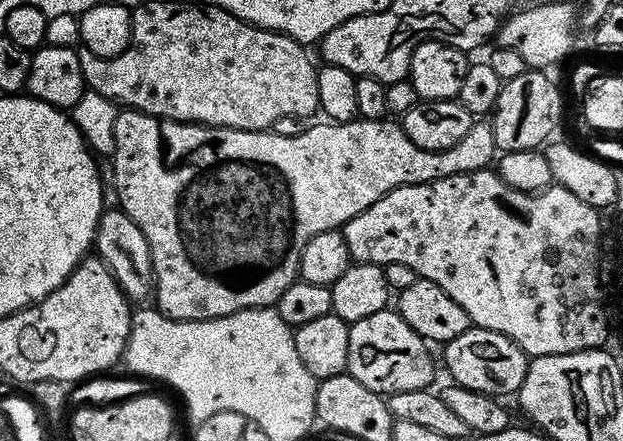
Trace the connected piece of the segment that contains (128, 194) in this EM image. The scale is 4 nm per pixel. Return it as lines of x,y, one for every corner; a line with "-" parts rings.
133,110
119,111
115,126
115,152
112,157
114,163
114,192
118,195
117,207
140,226
144,238
148,242
148,250
154,267
154,294
158,311
170,320
215,320
228,314
236,314
240,310
249,308
272,308
277,305
280,294
288,290
294,281
299,279
298,267
304,246
316,234
333,232
341,229
356,214
368,210
372,202
380,202
384,194
396,190
400,186
409,184
423,184
440,178
452,178
452,174
468,174
479,172
481,168
490,168
495,163
498,147
494,125
489,119
475,119
474,124
456,142
456,146
448,146
448,150
424,150
404,134
401,123
393,119
384,120
349,120
343,124
333,122
311,123
298,136
281,136
272,130
265,132
245,132
231,128
207,128
204,124
182,124
178,120
160,120
157,116
149,116
143,112

